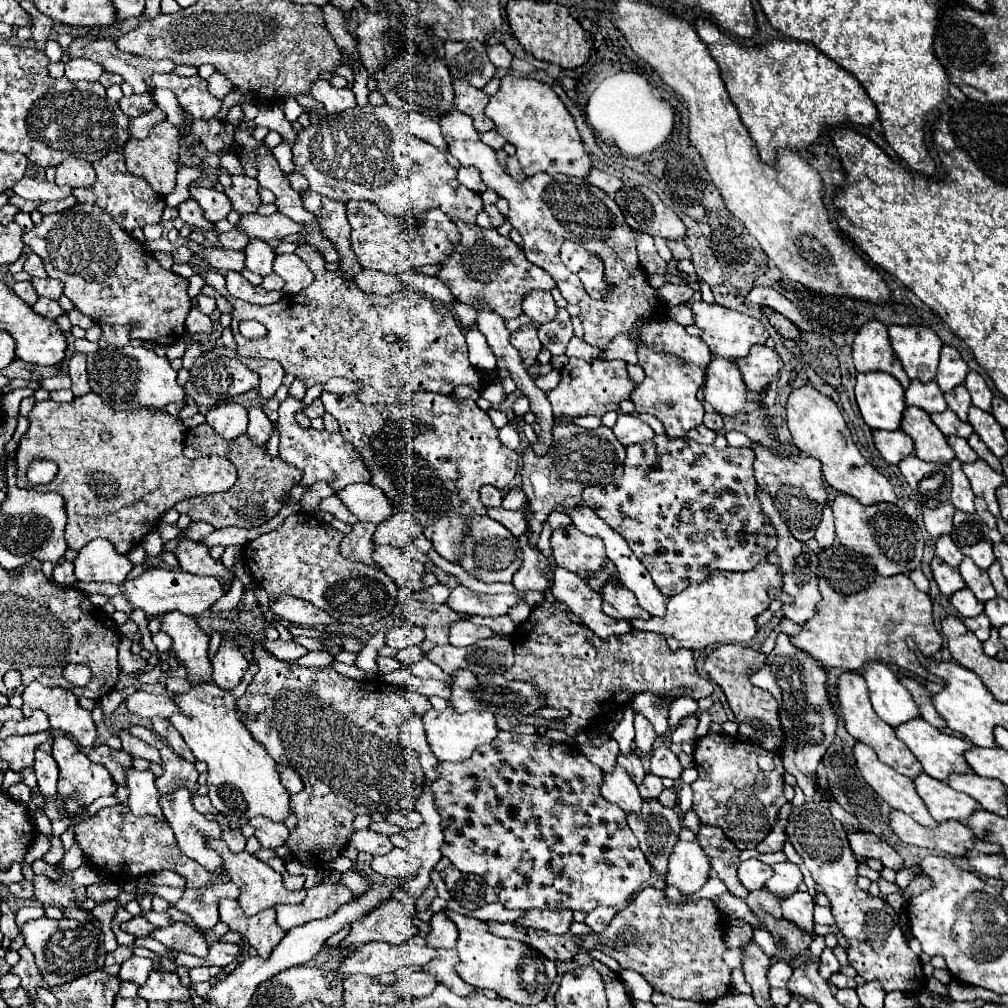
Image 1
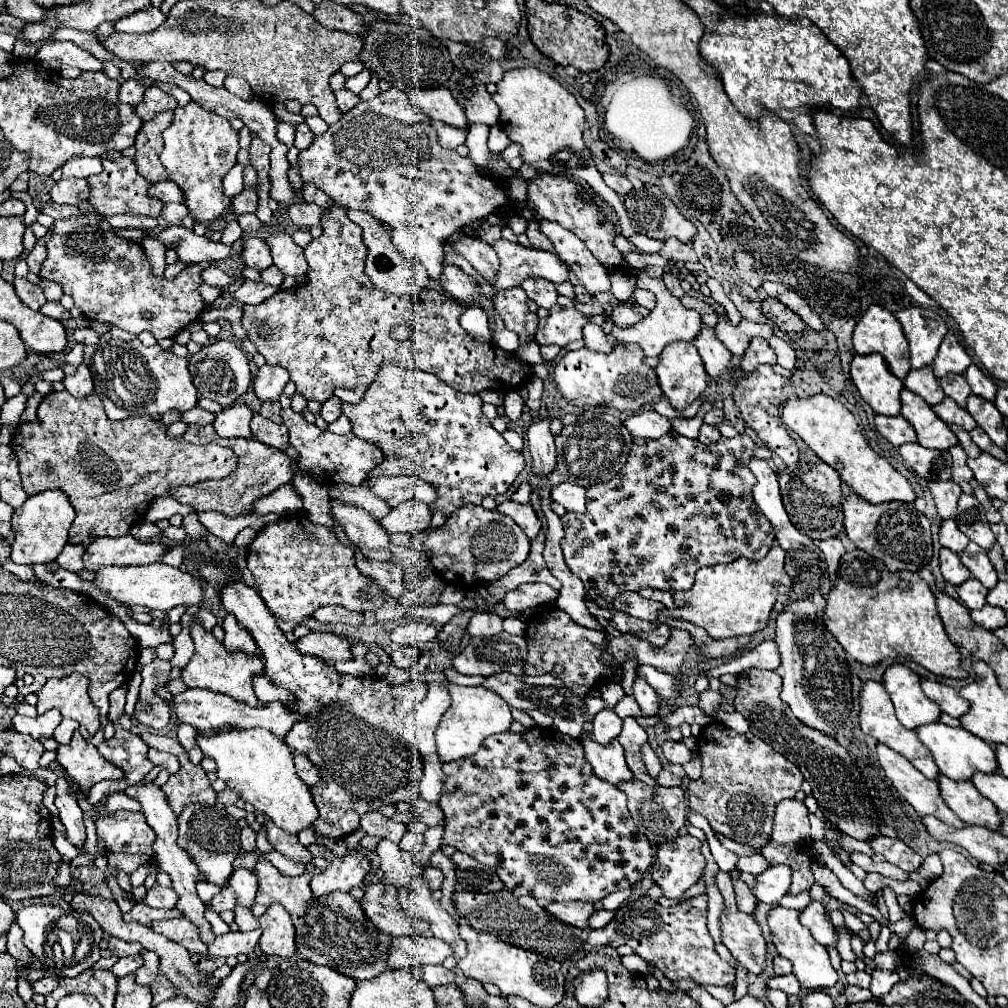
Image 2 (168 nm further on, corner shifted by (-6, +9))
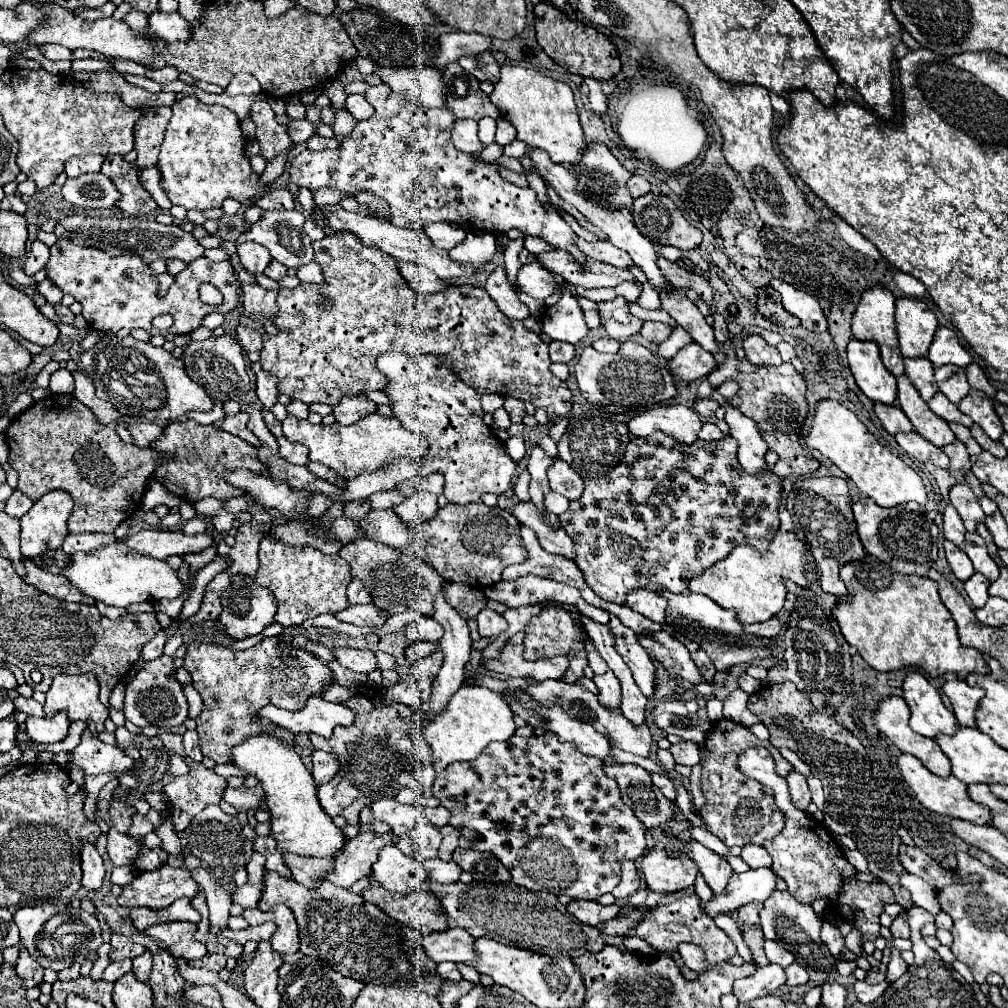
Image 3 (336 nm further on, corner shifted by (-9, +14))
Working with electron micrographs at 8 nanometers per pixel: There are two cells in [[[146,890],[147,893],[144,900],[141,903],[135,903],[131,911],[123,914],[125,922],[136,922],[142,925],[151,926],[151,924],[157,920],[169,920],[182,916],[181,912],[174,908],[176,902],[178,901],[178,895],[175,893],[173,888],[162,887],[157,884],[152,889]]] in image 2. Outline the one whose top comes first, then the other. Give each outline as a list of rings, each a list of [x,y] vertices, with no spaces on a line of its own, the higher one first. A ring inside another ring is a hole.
[[[157,884],[152,889],[146,890],[146,897],[142,902],[153,908],[172,909],[178,901],[178,895],[173,888]]]
[[[135,903],[133,908],[128,913],[123,914],[125,922],[136,922],[142,925],[151,926],[157,920],[169,920],[181,917],[179,910],[153,908],[145,903]]]

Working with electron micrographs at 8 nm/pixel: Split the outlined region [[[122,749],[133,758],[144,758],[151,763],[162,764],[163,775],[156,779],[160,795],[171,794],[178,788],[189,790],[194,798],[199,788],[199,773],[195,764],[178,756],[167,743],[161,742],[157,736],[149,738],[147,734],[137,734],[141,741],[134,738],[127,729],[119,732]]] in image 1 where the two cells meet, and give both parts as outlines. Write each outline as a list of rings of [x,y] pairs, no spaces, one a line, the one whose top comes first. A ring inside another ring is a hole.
[[[127,729],[119,732],[118,738],[122,742],[122,749],[130,754],[133,758],[144,758],[151,763],[162,764],[160,752],[154,746],[148,745],[146,742],[134,738]]]
[[[137,734],[139,738],[143,738],[148,745],[154,746],[160,752],[162,758],[163,775],[156,779],[156,786],[160,795],[171,794],[178,788],[189,790],[194,798],[199,788],[199,773],[195,768],[195,764],[187,762],[181,756],[178,756],[167,743],[161,742],[157,736],[149,738],[147,734]]]

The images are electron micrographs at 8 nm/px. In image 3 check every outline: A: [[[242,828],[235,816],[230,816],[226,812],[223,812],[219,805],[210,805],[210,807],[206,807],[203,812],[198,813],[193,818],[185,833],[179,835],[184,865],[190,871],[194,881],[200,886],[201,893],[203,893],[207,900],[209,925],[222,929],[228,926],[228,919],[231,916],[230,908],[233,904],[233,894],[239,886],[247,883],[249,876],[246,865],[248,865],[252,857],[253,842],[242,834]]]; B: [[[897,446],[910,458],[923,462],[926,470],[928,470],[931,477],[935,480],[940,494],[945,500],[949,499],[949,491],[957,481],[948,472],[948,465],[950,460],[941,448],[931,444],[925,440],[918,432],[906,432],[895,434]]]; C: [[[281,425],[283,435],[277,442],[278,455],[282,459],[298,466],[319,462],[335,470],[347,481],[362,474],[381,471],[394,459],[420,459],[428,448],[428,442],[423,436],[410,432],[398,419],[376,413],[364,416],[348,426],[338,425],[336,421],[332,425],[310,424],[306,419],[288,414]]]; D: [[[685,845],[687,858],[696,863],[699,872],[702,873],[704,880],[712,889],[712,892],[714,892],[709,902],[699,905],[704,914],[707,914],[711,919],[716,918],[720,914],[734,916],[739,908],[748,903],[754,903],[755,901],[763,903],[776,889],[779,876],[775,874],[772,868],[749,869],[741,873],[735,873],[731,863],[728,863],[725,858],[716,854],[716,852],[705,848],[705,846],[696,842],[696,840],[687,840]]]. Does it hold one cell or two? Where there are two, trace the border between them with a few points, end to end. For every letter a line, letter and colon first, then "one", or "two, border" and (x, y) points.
A: one
B: two, border (924, 463), (928, 460), (946, 469)
C: two, border (283, 435), (291, 441), (301, 443), (308, 450), (308, 456), (311, 461)
D: two, border (734, 872), (729, 877), (722, 891), (714, 894)

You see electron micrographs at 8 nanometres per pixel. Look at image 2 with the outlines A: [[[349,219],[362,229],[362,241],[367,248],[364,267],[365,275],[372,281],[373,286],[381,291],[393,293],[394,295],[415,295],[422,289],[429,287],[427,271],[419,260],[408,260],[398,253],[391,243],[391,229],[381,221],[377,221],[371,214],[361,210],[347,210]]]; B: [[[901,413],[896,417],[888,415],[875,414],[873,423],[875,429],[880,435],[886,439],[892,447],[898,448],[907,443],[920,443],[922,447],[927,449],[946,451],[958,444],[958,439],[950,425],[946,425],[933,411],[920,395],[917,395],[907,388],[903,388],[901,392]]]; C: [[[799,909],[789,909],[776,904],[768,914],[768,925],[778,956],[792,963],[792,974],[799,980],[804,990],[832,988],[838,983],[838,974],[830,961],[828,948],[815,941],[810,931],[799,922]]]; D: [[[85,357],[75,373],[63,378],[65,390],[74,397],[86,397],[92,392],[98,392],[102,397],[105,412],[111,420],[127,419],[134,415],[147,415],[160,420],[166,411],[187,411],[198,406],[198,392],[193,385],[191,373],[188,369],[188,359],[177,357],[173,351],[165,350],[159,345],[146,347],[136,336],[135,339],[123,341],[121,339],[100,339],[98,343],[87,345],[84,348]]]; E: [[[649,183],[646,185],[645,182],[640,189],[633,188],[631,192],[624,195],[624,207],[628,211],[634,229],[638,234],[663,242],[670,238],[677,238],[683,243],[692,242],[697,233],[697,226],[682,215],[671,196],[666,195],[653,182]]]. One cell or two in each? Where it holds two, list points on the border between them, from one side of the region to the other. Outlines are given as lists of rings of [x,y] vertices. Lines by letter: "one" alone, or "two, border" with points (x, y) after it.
A: one
B: two, border (900, 413), (913, 427), (918, 441)
C: one
D: two, border (84, 361), (90, 372), (94, 391)
E: one

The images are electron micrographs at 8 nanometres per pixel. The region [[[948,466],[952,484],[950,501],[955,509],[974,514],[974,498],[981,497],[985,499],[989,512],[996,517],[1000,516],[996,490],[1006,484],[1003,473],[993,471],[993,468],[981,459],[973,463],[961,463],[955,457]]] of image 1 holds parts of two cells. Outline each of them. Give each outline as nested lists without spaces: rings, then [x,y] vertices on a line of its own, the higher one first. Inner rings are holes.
[[[955,457],[948,466],[951,470],[950,481],[952,484],[950,501],[953,502],[955,509],[968,514],[976,513],[974,507],[975,493],[973,493],[967,476],[963,473],[961,461]]]
[[[981,459],[973,463],[962,463],[962,469],[971,483],[975,497],[984,498],[989,512],[999,517],[1000,507],[996,498],[996,490],[1006,484],[1005,475],[993,471],[993,468]]]

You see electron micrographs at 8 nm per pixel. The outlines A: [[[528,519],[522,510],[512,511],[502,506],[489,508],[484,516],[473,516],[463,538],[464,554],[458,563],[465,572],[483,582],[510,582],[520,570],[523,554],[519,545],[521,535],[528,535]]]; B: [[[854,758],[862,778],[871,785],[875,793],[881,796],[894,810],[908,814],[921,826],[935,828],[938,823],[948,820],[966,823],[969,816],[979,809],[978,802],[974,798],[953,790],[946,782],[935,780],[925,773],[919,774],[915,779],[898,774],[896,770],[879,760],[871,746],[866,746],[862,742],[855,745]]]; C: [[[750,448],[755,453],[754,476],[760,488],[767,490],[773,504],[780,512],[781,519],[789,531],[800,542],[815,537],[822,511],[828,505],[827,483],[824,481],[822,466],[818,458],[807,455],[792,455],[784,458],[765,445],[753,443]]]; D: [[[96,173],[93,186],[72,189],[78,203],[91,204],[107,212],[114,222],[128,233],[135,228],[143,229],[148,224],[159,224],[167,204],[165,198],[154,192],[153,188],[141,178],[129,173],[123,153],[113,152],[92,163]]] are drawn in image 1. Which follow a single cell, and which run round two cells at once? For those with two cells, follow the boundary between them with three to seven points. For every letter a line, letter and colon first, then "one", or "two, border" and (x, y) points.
A: two, border (485, 515), (500, 522), (518, 539)
B: two, border (912, 779), (911, 781), (916, 792), (930, 815), (938, 822)
C: one
D: one

